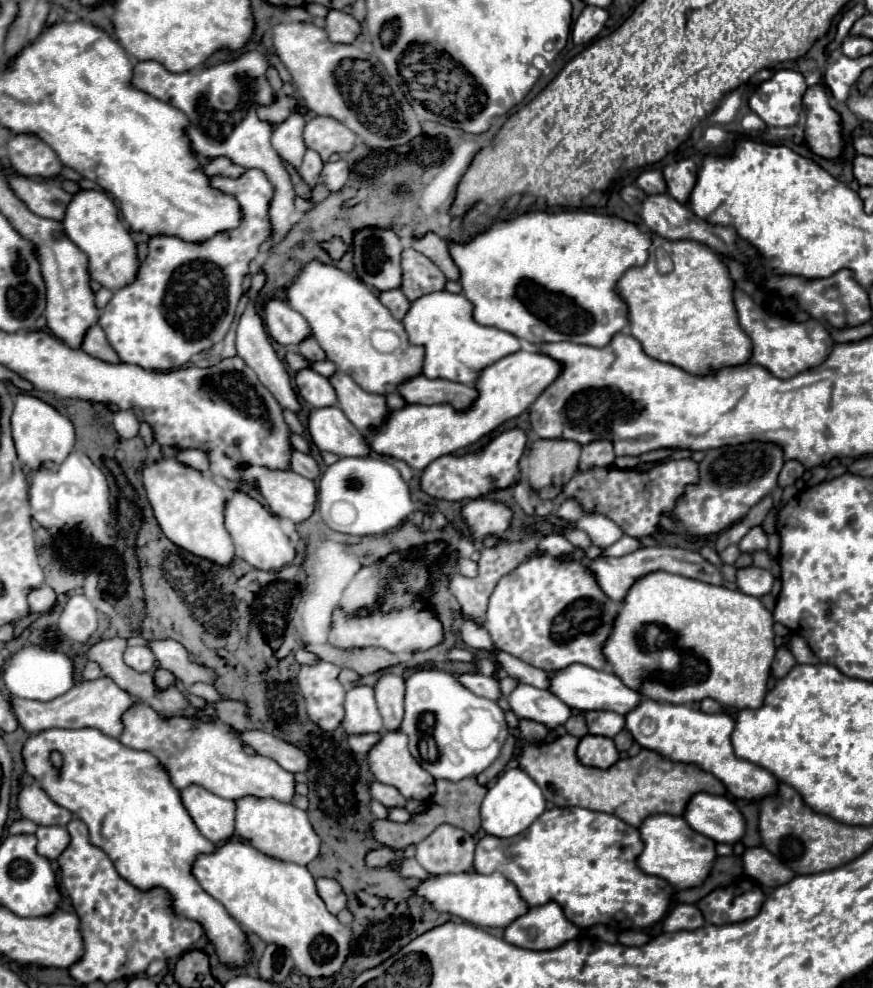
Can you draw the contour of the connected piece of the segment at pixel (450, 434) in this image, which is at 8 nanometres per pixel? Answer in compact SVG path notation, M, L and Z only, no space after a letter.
M516 351L482 371L474 385L480 397L468 411L454 411L450 405L408 405L400 411L392 411L386 425L376 433L366 435L366 439L372 451L402 459L414 471L424 471L424 467L428 467L434 459L468 447L480 437L492 433L504 421L518 417L562 371L564 363L546 353Z

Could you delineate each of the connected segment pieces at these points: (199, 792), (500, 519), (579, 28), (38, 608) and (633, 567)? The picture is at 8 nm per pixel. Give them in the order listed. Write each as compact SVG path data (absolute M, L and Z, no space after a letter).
M198 785L182 789L180 795L184 807L206 839L210 839L212 843L224 843L234 835L234 801L222 799Z
M476 499L470 501L468 505L464 505L464 517L466 523L472 531L474 537L474 545L476 549L482 549L482 541L488 535L502 535L512 519L512 513L506 505L502 503L494 503L494 501L486 501L486 499Z
M586 7L580 13L580 17L574 23L574 27L572 27L572 39L574 39L574 43L578 43L578 45L580 43L590 43L602 31L606 19L608 19L606 9Z
M48 585L30 593L30 607L34 613L52 613L58 603L58 595Z
M652 545L652 547L640 547L630 555L624 557L602 557L594 563L590 563L590 569L596 573L596 579L602 587L602 591L606 591L606 595L618 603L624 603L624 597L628 595L630 587L642 579L648 573L654 571L666 571L666 573L674 573L674 575L682 575L682 577L690 577L690 579L698 579L710 585L722 585L722 573L718 567L714 567L712 563L708 563L700 553L696 551L688 551L688 549L680 549L680 547L660 547L660 545Z

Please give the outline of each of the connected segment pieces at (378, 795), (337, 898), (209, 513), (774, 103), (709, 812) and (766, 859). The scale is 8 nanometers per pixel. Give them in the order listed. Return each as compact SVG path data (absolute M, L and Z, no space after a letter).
M374 783L374 787L370 787L370 795L380 801L386 809L392 809L392 807L406 807L406 799L400 795L398 789L394 787L388 787L388 785L382 785L382 783Z
M328 877L316 879L316 887L318 887L318 893L322 895L330 913L340 913L346 907L348 897L336 879L328 879Z
M162 459L144 467L144 487L162 533L174 545L220 567L232 565L236 559L234 545L224 527L224 507L228 503L228 495L218 483L196 469L184 467L176 459Z
M780 69L764 81L750 97L750 109L760 115L768 127L796 125L802 111L802 95L806 81L802 73Z
M698 793L690 799L684 819L694 831L710 837L716 843L734 845L744 837L746 821L740 809L722 795Z
M764 847L746 849L742 859L746 875L760 881L764 887L780 887L796 875L790 867L786 867L780 859L776 859L776 855L772 855Z

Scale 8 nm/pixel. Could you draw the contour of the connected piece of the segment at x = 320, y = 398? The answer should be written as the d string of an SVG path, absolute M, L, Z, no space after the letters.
M302 369L296 375L296 387L308 407L320 409L320 407L334 407L338 403L332 383L312 369Z

